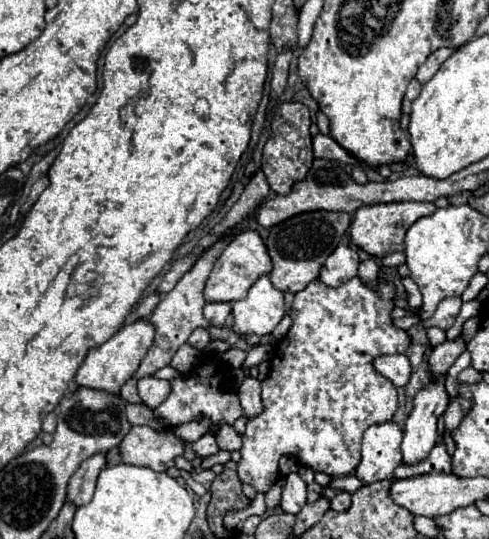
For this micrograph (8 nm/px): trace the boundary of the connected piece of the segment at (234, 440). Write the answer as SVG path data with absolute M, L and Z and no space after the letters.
M226 423L220 425L216 441L218 441L218 447L224 451L238 451L242 447L241 436L234 431L232 425L226 425Z

